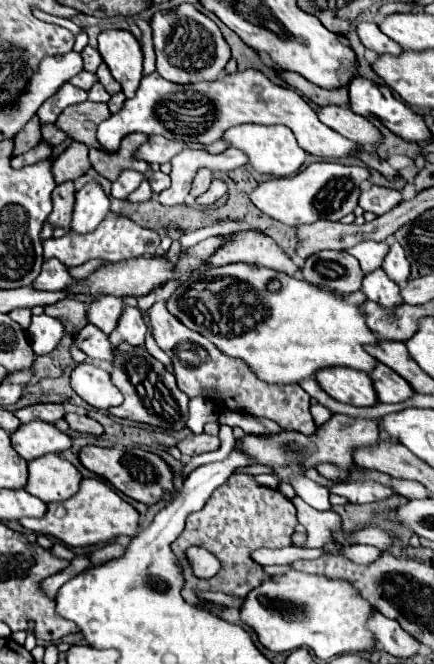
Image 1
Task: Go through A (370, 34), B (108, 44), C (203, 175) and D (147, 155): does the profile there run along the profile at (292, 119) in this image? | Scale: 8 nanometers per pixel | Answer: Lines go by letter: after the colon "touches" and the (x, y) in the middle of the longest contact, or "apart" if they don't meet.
A: apart
B: touches (136, 89)
C: apart
D: touches (168, 139)

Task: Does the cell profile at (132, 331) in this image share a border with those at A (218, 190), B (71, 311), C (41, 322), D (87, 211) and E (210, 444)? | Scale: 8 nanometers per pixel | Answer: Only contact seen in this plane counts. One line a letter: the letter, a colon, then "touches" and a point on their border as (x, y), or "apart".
A: apart
B: apart
C: apart
D: apart
E: apart

